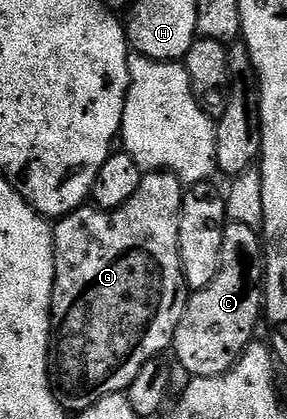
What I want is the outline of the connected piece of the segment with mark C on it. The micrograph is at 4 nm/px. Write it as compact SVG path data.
M226 223L219 274L211 286L190 295L171 345L172 355L177 355L176 363L186 368L190 377L222 376L254 343L253 331L263 320L264 278L263 240L258 229Z

